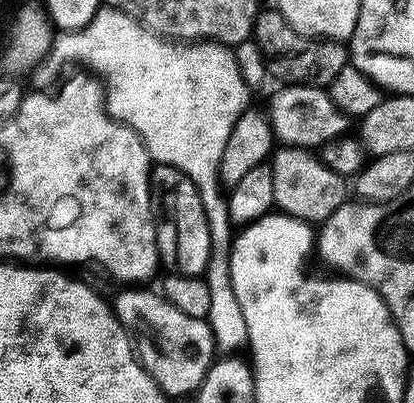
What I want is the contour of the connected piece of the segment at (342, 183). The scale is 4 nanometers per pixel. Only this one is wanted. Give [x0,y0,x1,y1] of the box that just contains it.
[268,147,347,226]

